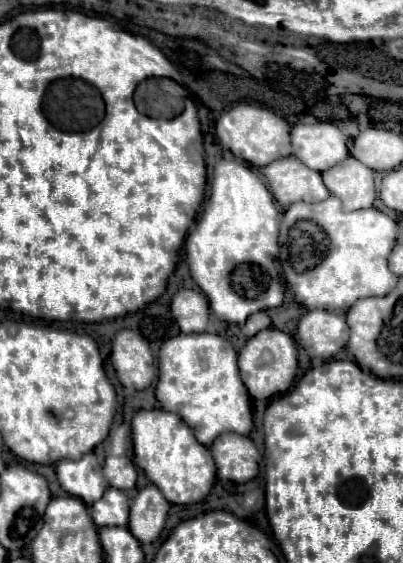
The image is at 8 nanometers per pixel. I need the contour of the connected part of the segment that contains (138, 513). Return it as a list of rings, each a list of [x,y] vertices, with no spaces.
[[[148,484],[138,492],[138,496],[130,506],[128,528],[142,544],[150,544],[158,540],[158,536],[162,534],[168,508],[170,504],[162,496],[162,492],[154,484]]]

